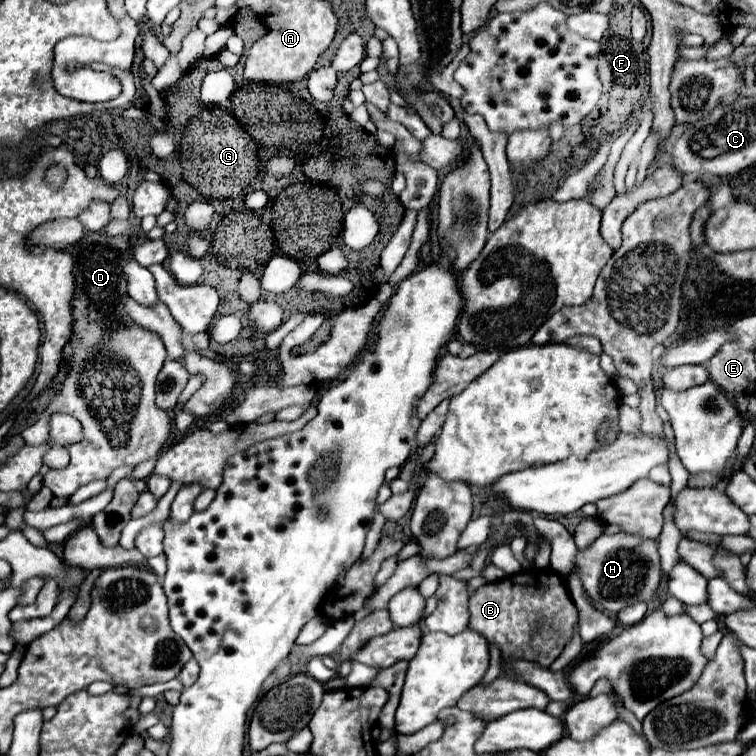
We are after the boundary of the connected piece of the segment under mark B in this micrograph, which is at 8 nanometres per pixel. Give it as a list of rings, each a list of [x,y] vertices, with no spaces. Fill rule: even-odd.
[[[528,567],[508,575],[506,579],[500,579],[498,583],[486,583],[472,593],[468,607],[468,629],[478,631],[490,645],[500,649],[500,675],[508,679],[520,677],[506,667],[506,659],[526,659],[542,667],[550,667],[550,663],[572,639],[574,625],[578,623],[578,609],[570,599],[566,581],[554,569]]]

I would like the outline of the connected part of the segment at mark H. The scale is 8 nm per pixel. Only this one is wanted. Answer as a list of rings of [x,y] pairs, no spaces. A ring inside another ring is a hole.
[[[618,531],[614,535],[604,533],[586,551],[578,551],[572,571],[578,571],[586,593],[608,613],[618,613],[624,607],[622,601],[626,601],[626,605],[638,601],[650,603],[656,599],[662,573],[658,541],[628,531]]]

